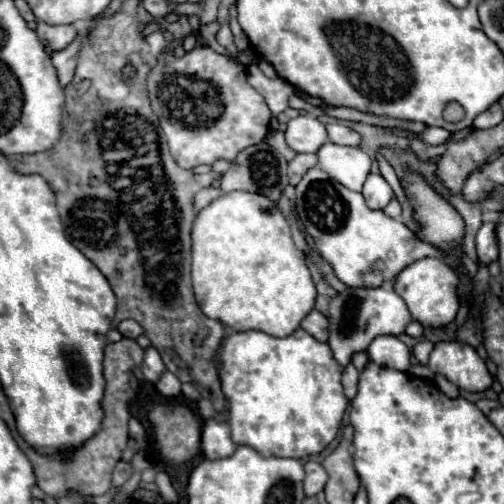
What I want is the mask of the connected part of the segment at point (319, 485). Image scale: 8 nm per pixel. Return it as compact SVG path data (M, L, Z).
M308 460L308 462L304 464L304 470L306 470L304 492L306 492L306 496L316 496L320 490L324 490L324 484L326 484L326 480L328 480L328 474L326 474L326 470L322 468L322 464L312 462L312 460Z

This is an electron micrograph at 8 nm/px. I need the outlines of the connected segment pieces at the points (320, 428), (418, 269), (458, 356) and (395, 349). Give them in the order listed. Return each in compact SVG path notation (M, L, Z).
M302 328L286 338L274 338L258 330L234 332L222 340L222 346L214 356L214 364L218 366L222 392L230 404L228 424L236 444L252 446L260 450L260 454L302 460L320 454L336 438L348 398L344 396L344 388L340 384L342 366L336 362L326 342L318 342Z
M422 258L414 264L406 266L394 284L394 290L404 298L408 310L414 320L422 322L424 326L446 326L456 318L460 308L460 278L452 266L448 266L440 258Z
M458 340L438 342L430 354L428 368L444 374L450 382L468 392L482 392L492 384L492 376L478 352Z
M376 336L368 346L368 356L380 366L388 366L400 372L410 368L410 348L396 336Z

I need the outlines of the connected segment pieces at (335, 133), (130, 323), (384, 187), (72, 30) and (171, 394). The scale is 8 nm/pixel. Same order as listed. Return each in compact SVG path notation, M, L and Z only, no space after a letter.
M344 122L328 124L326 130L328 130L328 138L336 144L344 144L344 146L360 146L362 144L362 136Z
M122 320L122 322L118 324L118 332L120 332L122 336L126 336L126 338L138 338L138 336L142 334L142 328L140 328L140 324L134 322L134 320Z
M370 174L370 176L366 178L366 182L364 182L362 196L366 198L368 208L384 210L386 204L392 200L394 192L392 192L390 184L388 184L380 174Z
M38 22L38 28L36 28L36 34L42 38L42 40L48 40L50 48L56 52L56 50L62 50L64 46L68 46L74 36L76 36L76 26L74 24L56 24L56 26L50 26L46 22Z
M168 370L158 378L158 382L156 382L154 386L156 386L156 390L158 390L162 396L166 396L166 398L176 398L176 396L180 396L180 380L178 380L172 372L168 372Z

